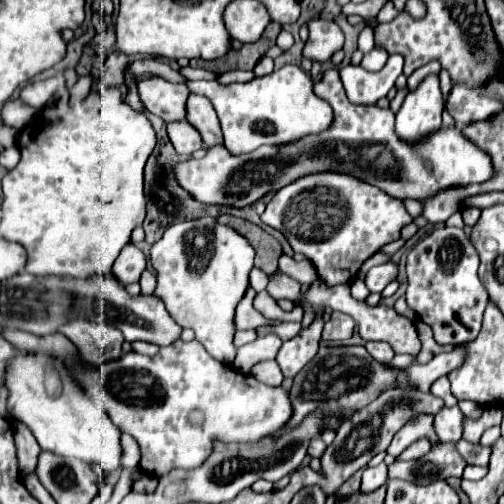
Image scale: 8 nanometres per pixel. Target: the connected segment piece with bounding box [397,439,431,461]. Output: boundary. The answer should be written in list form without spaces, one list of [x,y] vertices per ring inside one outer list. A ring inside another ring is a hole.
[[[419,439],[419,441],[411,443],[397,459],[401,459],[401,461],[407,461],[407,459],[419,459],[419,457],[427,455],[429,449],[431,449],[431,443],[427,443],[427,439]]]

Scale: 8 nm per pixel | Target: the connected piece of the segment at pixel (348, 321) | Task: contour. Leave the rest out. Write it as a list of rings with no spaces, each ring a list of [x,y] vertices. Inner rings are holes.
[[[333,313],[331,319],[325,323],[321,339],[323,341],[329,341],[329,339],[349,339],[353,335],[353,329],[355,329],[355,321],[349,315]]]

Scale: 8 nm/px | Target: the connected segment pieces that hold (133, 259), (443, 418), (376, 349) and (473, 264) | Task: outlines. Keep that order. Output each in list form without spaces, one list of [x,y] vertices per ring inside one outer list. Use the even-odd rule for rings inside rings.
[[[129,243],[127,247],[123,247],[121,255],[117,257],[117,261],[113,265],[113,275],[123,285],[135,283],[135,281],[139,281],[145,267],[147,267],[147,255],[139,247]]]
[[[457,405],[443,407],[434,417],[435,432],[441,432],[442,441],[457,443],[463,437],[463,419],[465,415]]]
[[[369,341],[365,347],[371,353],[371,357],[377,359],[377,361],[381,361],[381,363],[389,363],[393,359],[393,355],[395,355],[391,351],[391,345],[383,343],[383,341]]]
[[[447,225],[437,227],[433,233],[423,237],[409,251],[409,255],[407,255],[407,283],[409,283],[407,285],[407,305],[417,311],[421,321],[431,325],[437,343],[459,345],[459,343],[467,343],[479,335],[481,317],[489,303],[489,295],[477,275],[477,269],[479,269],[479,255],[475,251],[471,239],[467,237],[467,233],[457,227],[447,227]]]

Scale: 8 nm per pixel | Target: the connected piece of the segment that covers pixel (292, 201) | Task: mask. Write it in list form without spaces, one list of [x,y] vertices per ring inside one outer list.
[[[335,171],[299,177],[291,185],[279,189],[267,203],[261,221],[279,229],[291,243],[295,253],[303,253],[313,261],[321,281],[337,285],[351,281],[363,261],[377,253],[385,243],[399,239],[401,227],[413,221],[399,199],[391,199],[379,187]]]

